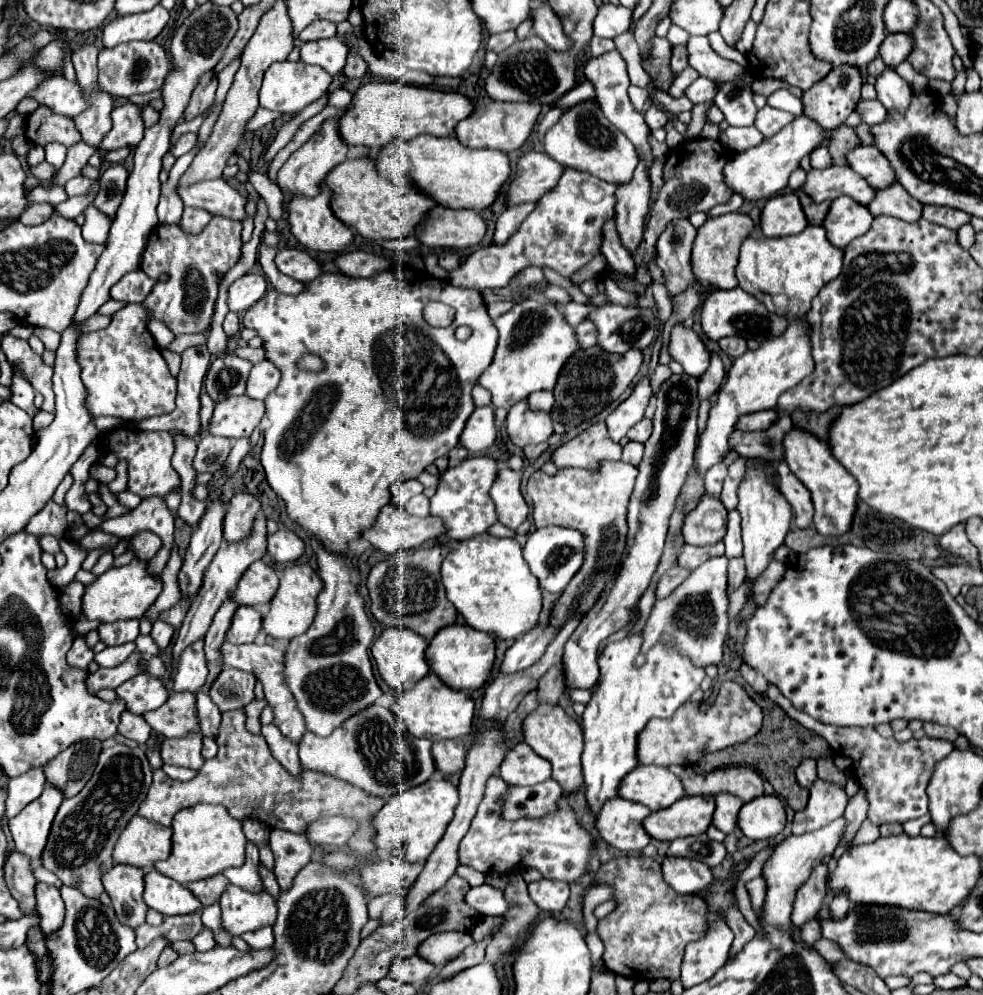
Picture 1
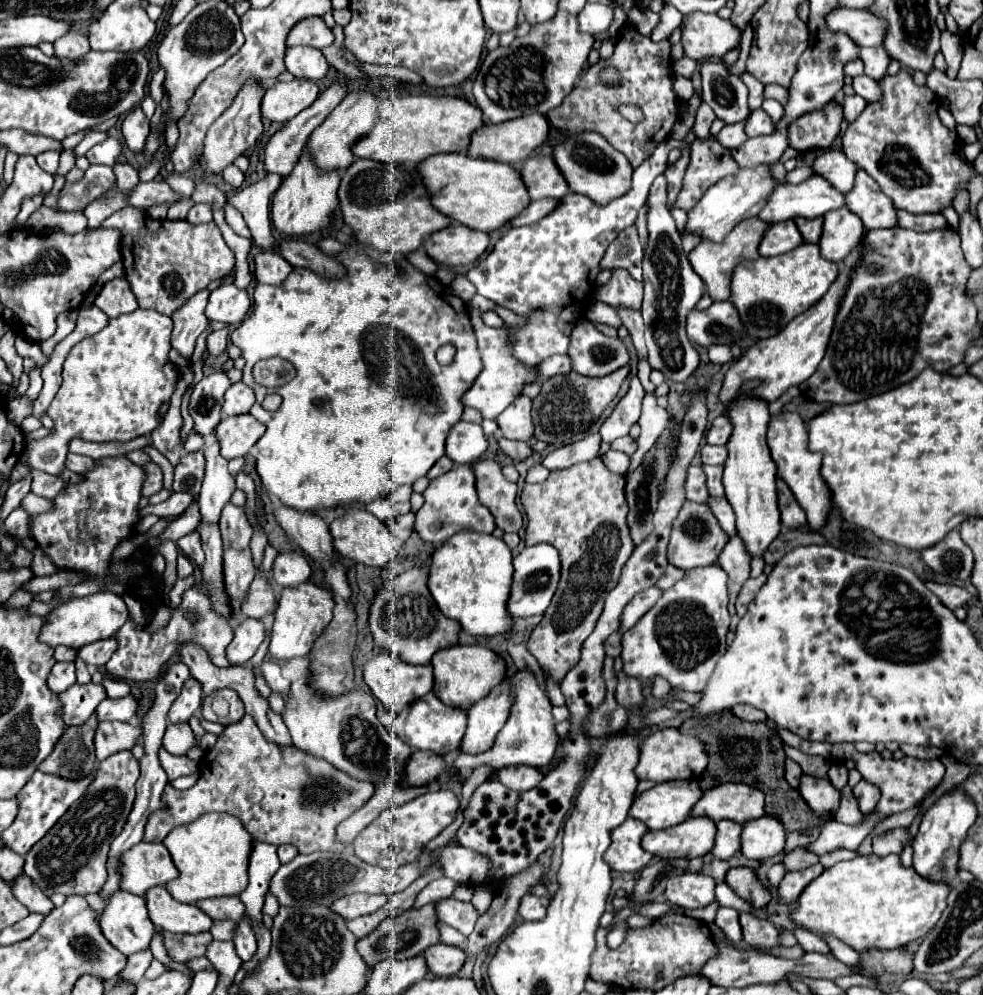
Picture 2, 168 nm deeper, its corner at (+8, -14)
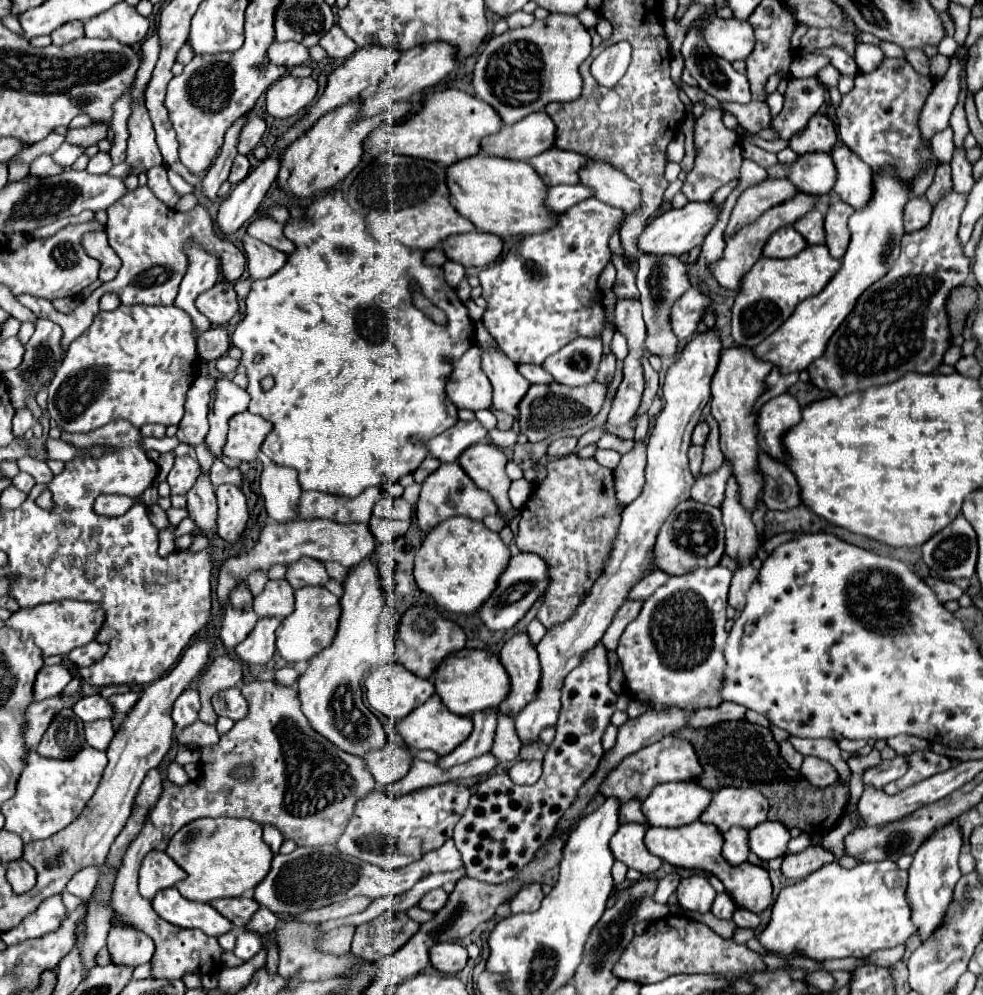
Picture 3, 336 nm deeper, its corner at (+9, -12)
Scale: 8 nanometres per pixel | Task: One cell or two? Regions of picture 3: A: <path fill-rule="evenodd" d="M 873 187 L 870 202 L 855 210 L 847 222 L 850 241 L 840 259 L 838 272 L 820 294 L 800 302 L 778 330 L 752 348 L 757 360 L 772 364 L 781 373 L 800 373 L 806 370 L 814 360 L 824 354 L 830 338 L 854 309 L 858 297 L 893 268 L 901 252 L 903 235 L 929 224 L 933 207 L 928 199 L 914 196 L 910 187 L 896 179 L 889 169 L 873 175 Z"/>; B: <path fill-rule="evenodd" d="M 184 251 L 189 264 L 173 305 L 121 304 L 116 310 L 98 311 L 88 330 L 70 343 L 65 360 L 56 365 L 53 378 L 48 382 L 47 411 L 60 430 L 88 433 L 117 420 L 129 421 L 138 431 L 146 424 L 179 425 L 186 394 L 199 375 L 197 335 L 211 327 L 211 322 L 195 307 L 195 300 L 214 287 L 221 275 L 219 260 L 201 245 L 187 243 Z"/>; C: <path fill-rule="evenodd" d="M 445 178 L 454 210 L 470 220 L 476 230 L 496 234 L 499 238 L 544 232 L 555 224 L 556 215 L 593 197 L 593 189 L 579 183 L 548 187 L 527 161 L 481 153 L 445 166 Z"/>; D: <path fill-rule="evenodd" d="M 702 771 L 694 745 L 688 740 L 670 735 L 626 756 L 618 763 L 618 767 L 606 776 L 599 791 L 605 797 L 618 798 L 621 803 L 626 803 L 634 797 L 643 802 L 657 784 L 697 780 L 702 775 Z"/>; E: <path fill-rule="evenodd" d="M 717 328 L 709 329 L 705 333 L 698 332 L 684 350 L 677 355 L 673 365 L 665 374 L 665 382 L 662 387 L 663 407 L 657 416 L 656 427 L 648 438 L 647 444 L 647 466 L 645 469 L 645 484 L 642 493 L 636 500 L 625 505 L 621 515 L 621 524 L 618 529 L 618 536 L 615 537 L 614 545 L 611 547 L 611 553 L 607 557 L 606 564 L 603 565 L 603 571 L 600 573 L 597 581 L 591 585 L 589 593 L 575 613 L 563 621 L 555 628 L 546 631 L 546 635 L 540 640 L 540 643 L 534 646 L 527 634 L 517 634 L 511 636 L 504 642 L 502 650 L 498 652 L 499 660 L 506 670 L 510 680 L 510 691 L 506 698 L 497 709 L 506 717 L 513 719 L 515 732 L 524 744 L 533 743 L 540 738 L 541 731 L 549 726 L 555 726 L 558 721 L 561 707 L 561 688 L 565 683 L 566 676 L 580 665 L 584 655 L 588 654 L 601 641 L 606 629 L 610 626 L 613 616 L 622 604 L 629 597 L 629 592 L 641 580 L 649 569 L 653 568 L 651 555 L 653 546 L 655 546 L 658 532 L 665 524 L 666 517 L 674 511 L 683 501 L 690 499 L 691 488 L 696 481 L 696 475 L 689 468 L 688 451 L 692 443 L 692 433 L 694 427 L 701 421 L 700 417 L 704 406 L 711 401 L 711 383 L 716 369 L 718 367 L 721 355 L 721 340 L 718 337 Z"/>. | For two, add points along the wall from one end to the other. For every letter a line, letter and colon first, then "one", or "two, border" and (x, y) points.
A: two, border (912, 194), (902, 208), (902, 224), (905, 232)
B: two, border (173, 305), (179, 307), (189, 317), (192, 327), (198, 333)
C: two, border (549, 187), (542, 203), (555, 215)
D: one
E: two, border (535, 646), (541, 668), (538, 688), (514, 719)

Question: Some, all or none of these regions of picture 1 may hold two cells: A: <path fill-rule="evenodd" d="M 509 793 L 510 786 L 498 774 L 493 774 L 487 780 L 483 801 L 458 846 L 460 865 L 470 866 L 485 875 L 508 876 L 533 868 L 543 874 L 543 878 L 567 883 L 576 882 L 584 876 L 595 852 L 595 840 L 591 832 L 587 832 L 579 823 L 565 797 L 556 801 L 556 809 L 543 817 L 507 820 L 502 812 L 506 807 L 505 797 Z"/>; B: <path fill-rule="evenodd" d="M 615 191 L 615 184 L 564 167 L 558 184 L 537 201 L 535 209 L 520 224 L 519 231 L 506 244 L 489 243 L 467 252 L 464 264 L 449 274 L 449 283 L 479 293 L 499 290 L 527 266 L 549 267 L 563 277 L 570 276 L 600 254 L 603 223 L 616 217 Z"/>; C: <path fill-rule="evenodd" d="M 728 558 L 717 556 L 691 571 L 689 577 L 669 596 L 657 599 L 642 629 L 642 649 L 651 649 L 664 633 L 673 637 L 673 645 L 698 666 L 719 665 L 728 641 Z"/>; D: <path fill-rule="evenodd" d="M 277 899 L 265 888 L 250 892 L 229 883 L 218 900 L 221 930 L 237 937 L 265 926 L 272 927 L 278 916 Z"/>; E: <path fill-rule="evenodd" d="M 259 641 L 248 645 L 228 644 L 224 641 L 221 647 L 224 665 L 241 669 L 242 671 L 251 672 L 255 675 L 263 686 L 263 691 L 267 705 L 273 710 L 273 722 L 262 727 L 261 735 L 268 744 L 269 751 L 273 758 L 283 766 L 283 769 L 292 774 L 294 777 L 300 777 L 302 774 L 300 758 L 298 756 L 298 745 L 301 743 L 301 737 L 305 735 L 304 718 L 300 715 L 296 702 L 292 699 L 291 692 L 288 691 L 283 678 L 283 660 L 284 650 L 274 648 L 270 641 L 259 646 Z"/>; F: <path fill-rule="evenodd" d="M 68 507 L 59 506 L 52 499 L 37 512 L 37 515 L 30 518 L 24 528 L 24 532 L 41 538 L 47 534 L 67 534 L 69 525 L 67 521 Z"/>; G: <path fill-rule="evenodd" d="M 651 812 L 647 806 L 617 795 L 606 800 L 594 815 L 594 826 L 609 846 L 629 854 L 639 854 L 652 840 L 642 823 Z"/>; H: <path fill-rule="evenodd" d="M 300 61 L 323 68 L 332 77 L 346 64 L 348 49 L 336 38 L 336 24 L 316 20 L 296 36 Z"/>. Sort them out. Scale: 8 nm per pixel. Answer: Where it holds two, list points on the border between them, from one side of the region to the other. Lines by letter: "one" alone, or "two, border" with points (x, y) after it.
A: one
B: one
C: one
D: one
E: two, border (272, 722), (285, 738), (297, 745)
F: one
G: one
H: two, border (335, 37), (314, 39), (298, 44)

